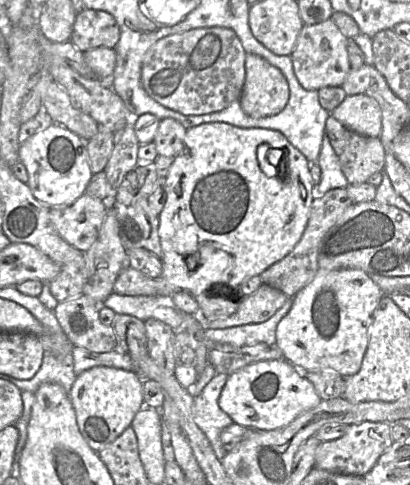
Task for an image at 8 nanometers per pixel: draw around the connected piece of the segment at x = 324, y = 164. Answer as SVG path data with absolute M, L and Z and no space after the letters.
M326 133L322 139L317 163L321 170L321 176L319 183L314 185L314 198L315 196L322 196L331 189L347 188L349 182L341 170L338 156L336 155Z

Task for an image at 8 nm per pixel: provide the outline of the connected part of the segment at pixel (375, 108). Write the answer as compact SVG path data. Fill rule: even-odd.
M366 94L347 95L331 114L361 135L379 137L382 132L380 106L376 99Z

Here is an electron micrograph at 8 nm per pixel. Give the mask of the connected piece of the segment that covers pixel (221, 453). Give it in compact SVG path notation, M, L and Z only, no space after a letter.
M216 374L202 392L193 399L194 422L209 440L220 462L228 453L221 442L221 432L234 424L233 420L221 410L218 404L227 379L226 374Z

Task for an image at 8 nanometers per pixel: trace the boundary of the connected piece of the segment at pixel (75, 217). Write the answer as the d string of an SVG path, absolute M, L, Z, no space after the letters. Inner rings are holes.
M84 193L69 206L51 208L50 219L67 243L85 252L97 239L107 210L107 201Z

